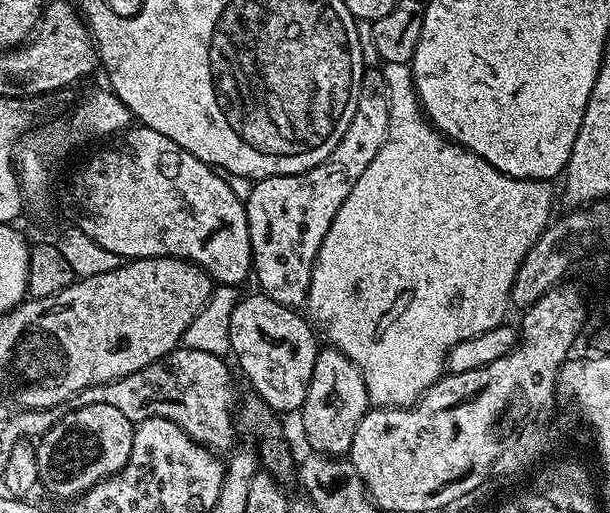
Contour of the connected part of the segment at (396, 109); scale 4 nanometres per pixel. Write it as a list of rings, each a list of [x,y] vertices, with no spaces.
[[[385,63],[383,70],[391,101],[389,136],[383,149],[375,153],[375,161],[367,165],[363,177],[355,181],[355,189],[347,193],[347,201],[339,205],[339,213],[335,213],[335,221],[331,221],[331,229],[327,229],[323,245],[319,245],[304,310],[310,324],[320,332],[323,339],[325,334],[324,342],[342,351],[357,366],[365,382],[370,404],[377,407],[411,407],[431,384],[441,378],[446,370],[445,359],[452,347],[459,345],[459,341],[467,341],[467,337],[479,337],[479,333],[487,333],[487,329],[495,329],[506,322],[505,310],[510,310],[511,307],[515,273],[519,273],[519,265],[527,257],[529,250],[537,244],[537,238],[545,232],[546,227],[550,226],[549,214],[553,211],[553,191],[546,180],[512,179],[507,173],[499,173],[499,169],[483,161],[483,157],[445,138],[425,118],[417,91],[413,87],[413,69],[410,64]]]

